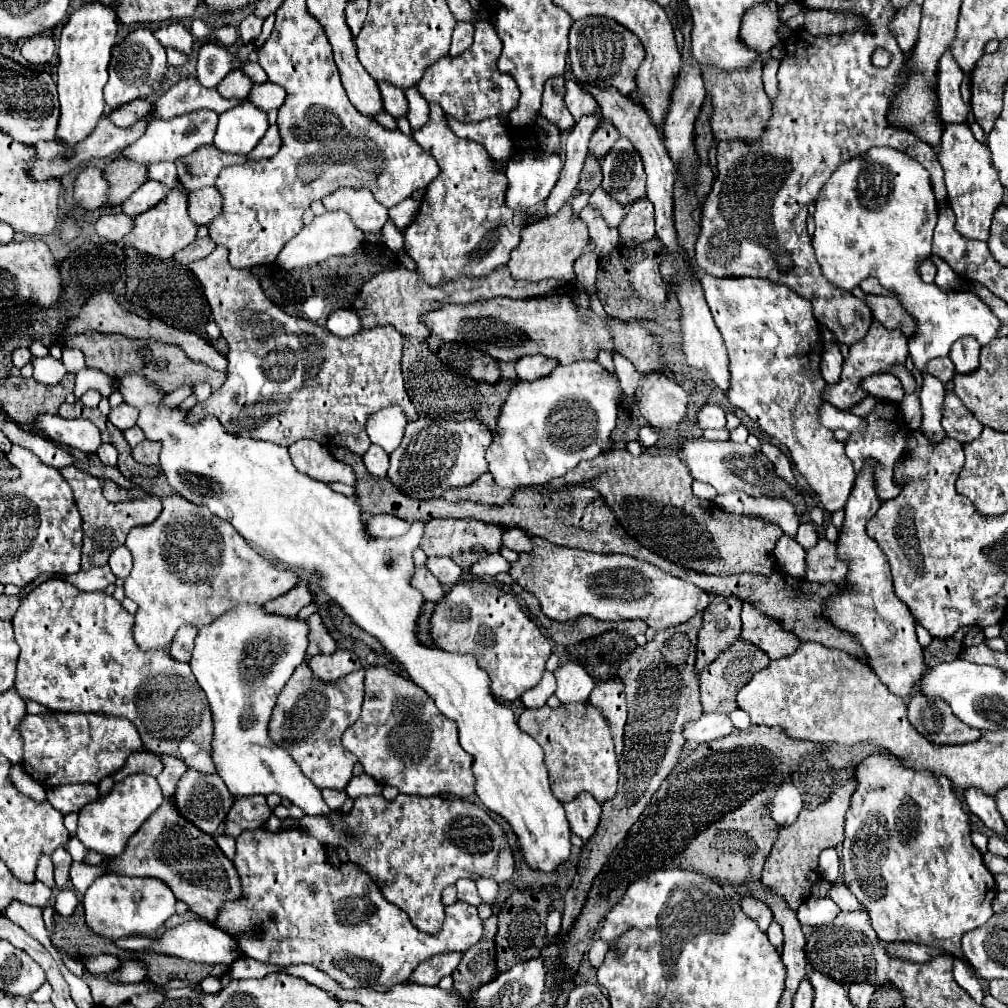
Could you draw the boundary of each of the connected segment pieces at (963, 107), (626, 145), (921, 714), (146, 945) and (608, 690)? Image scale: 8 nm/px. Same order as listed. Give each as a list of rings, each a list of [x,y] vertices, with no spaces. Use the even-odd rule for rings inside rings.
[[[945,51],[941,61],[941,73],[937,81],[939,95],[939,115],[943,123],[965,123],[971,107],[961,99],[959,85],[963,79],[963,71],[951,57],[951,51]]]
[[[621,137],[605,155],[601,187],[619,203],[629,205],[645,195],[645,171],[643,161],[633,143]]]
[[[913,693],[909,701],[909,721],[923,737],[937,745],[961,745],[981,737],[981,731],[955,717],[945,701],[929,701],[921,693]]]
[[[193,919],[193,921],[185,921],[181,923],[179,927],[175,929],[167,929],[163,933],[161,939],[149,939],[149,937],[121,937],[121,941],[113,941],[119,949],[123,951],[135,951],[135,953],[141,953],[141,951],[155,951],[155,953],[161,953],[161,955],[173,955],[173,957],[181,957],[185,961],[197,961],[197,963],[211,963],[211,965],[217,965],[217,963],[233,963],[243,955],[239,943],[229,937],[225,931],[201,921],[201,919]]]
[[[599,681],[593,693],[589,695],[589,701],[603,711],[607,721],[611,723],[611,733],[615,741],[617,755],[623,751],[623,727],[627,721],[627,703],[625,703],[625,691],[621,681]]]

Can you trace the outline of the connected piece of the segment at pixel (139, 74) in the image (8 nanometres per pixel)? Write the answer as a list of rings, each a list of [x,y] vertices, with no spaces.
[[[139,27],[131,31],[121,43],[117,43],[111,51],[111,63],[109,63],[109,81],[105,85],[105,101],[109,109],[119,109],[121,105],[135,101],[135,99],[147,99],[153,95],[153,83],[163,81],[167,73],[167,57],[161,43],[153,37],[153,33],[145,27]]]

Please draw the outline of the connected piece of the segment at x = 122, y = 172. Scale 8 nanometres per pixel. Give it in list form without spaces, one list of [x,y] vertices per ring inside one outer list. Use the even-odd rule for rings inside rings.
[[[123,157],[113,159],[105,167],[105,179],[109,181],[109,203],[111,205],[121,205],[135,189],[139,189],[147,177],[147,165],[141,163],[131,163]]]

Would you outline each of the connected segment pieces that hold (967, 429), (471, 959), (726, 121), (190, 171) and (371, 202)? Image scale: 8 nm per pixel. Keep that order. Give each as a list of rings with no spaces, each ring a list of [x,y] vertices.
[[[953,391],[945,393],[943,401],[943,429],[947,437],[959,441],[959,443],[969,443],[977,439],[983,431],[983,425],[973,417],[973,413],[961,403],[959,397],[955,397]]]
[[[491,915],[489,919],[483,921],[483,937],[467,949],[461,957],[459,967],[453,971],[455,979],[455,991],[461,997],[469,997],[469,993],[493,981],[497,977],[495,969],[495,933],[497,933],[497,917]]]
[[[757,59],[749,69],[743,69],[743,71],[739,69],[733,73],[721,73],[721,69],[701,67],[705,89],[713,101],[711,127],[713,127],[713,135],[717,139],[721,139],[721,141],[731,141],[731,139],[753,141],[753,139],[761,137],[763,127],[771,117],[771,101],[763,91],[761,67],[763,67],[763,59]]]
[[[205,145],[177,161],[179,181],[191,191],[205,185],[213,185],[213,181],[217,179],[223,167],[245,163],[245,161],[247,161],[247,155],[221,153],[215,145]]]
[[[337,189],[321,201],[327,211],[347,211],[363,233],[381,231],[387,223],[387,209],[375,201],[369,189]]]

